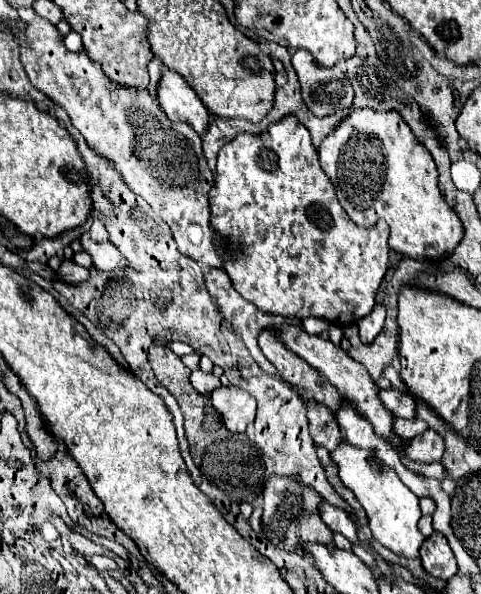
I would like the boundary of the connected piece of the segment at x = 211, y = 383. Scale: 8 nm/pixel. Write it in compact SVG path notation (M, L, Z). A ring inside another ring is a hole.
M195 370L195 372L191 372L191 384L199 394L209 396L221 382L219 382L219 378L215 374L207 374L203 370Z

